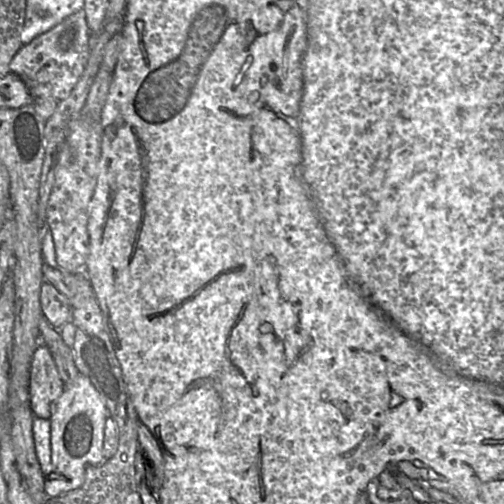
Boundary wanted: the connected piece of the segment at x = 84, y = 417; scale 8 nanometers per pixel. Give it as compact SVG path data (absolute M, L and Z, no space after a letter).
M79 373L71 385L66 385L50 417L51 471L44 478L49 498L81 487L87 468L103 462L104 427L109 416L102 397L86 376Z

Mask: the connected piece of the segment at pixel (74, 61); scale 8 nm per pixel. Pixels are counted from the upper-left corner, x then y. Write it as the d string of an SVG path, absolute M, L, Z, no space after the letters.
M84 9L68 16L49 31L24 44L10 62L10 72L26 85L33 99L66 99L79 81L89 58L90 29Z

